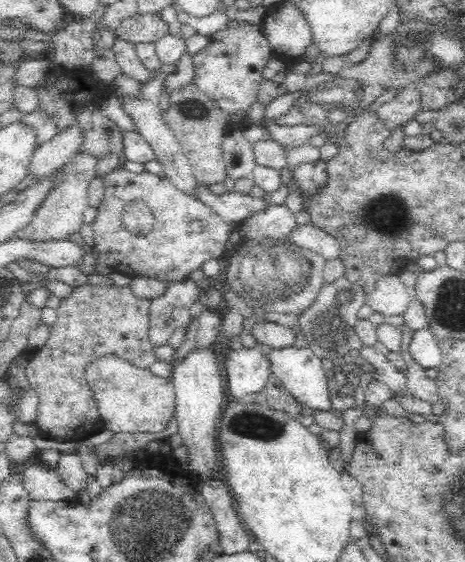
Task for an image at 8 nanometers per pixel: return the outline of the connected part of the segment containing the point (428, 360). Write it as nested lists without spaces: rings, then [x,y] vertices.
[[[420,329],[413,332],[409,352],[420,367],[425,370],[434,369],[443,359],[439,342],[440,340],[429,329]]]

